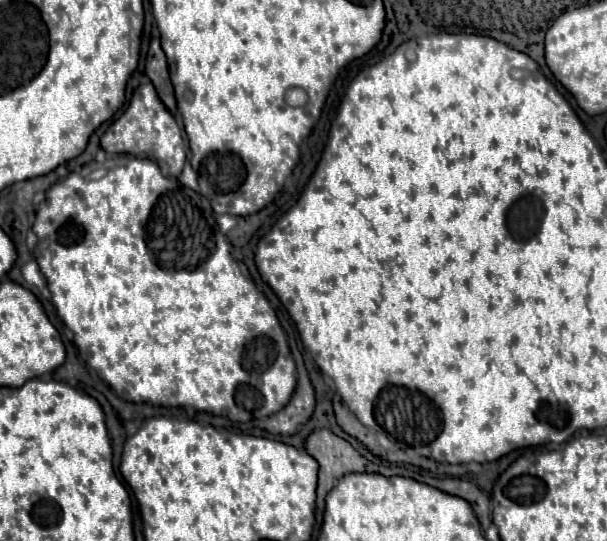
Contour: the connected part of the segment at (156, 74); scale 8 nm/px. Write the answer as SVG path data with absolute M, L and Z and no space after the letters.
M157 36L149 44L149 52L147 52L147 58L145 58L145 74L155 84L155 90L159 94L159 98L165 102L165 106L169 108L169 112L177 114L177 100L175 100L171 78L169 78L167 58L165 58L165 52L163 52Z

